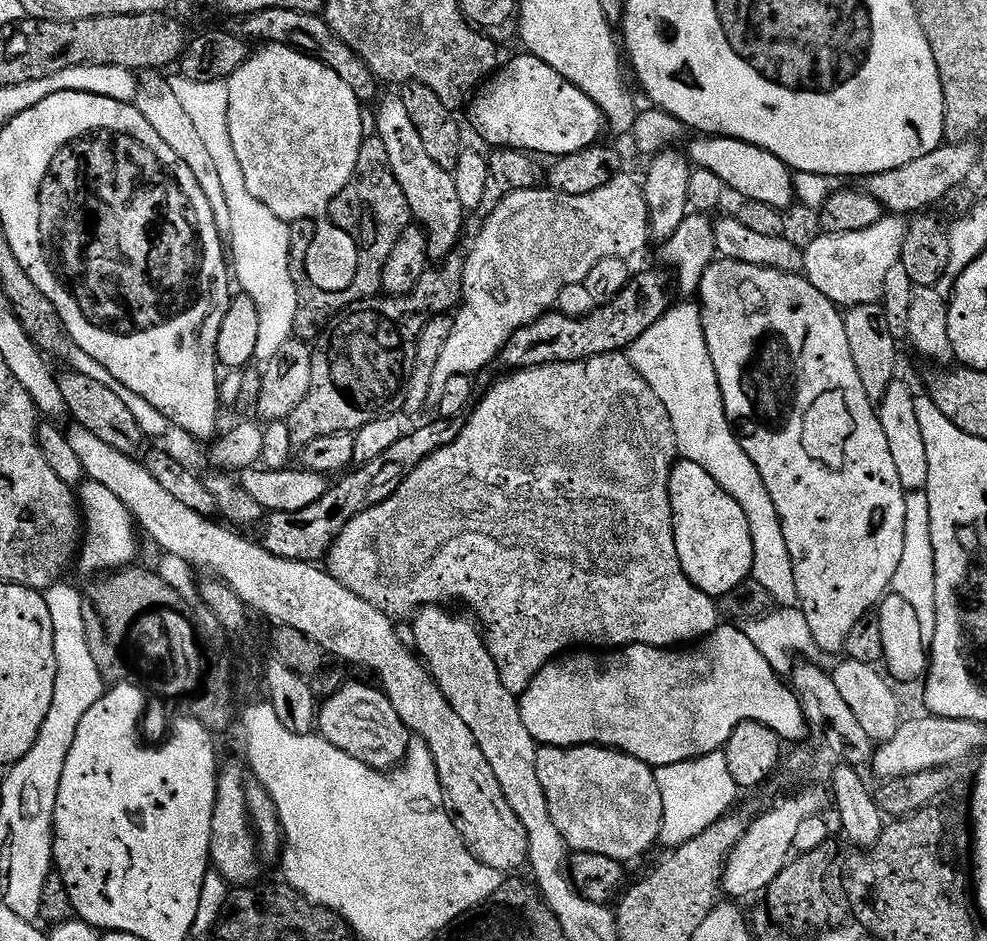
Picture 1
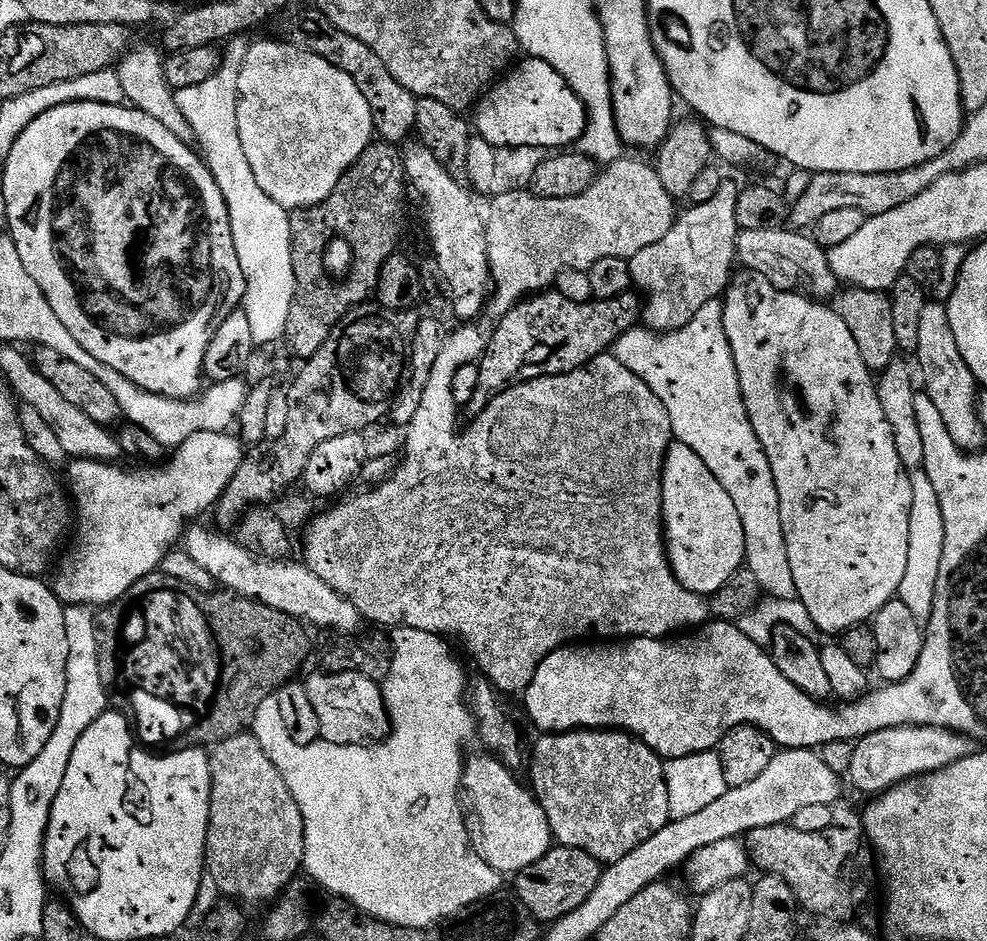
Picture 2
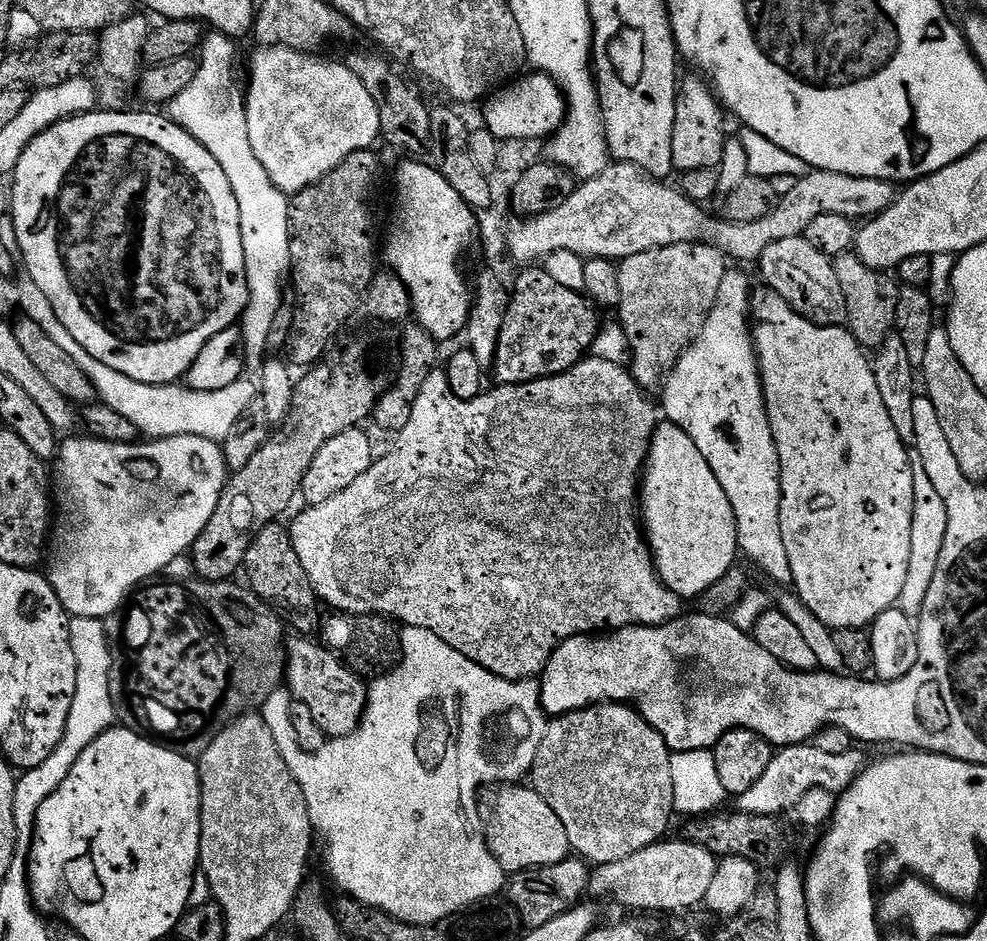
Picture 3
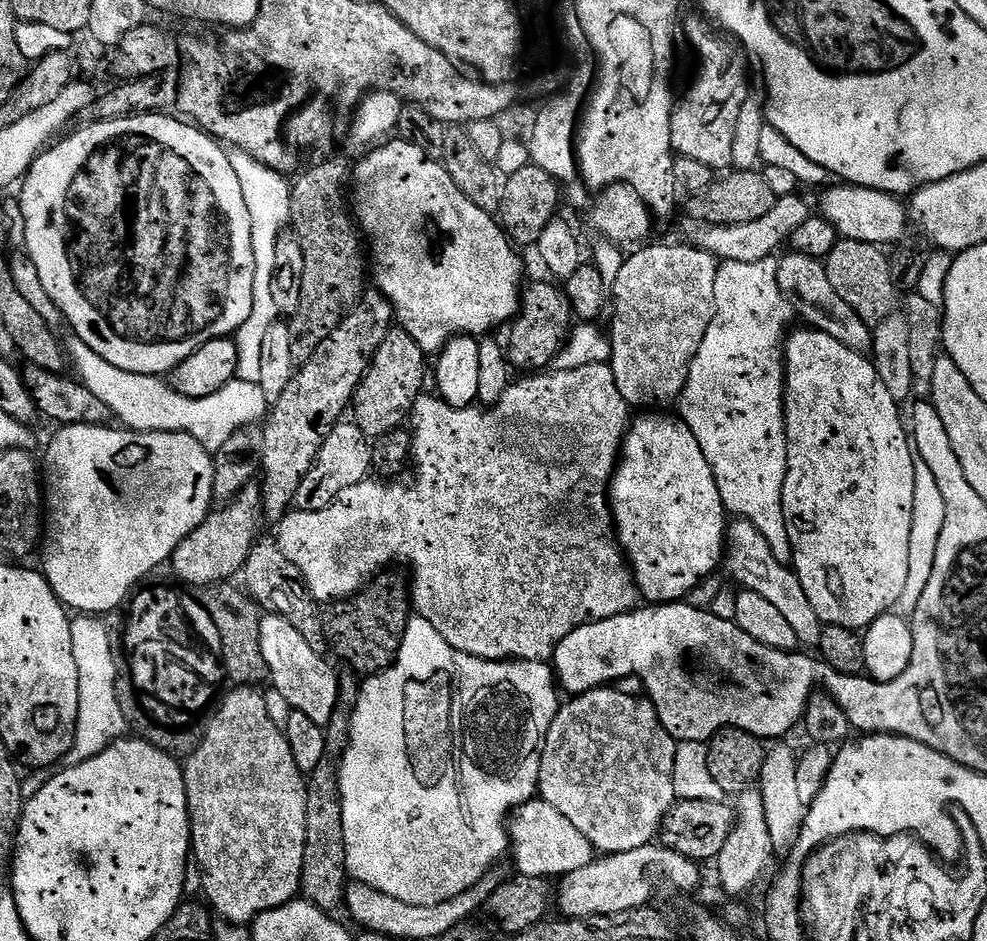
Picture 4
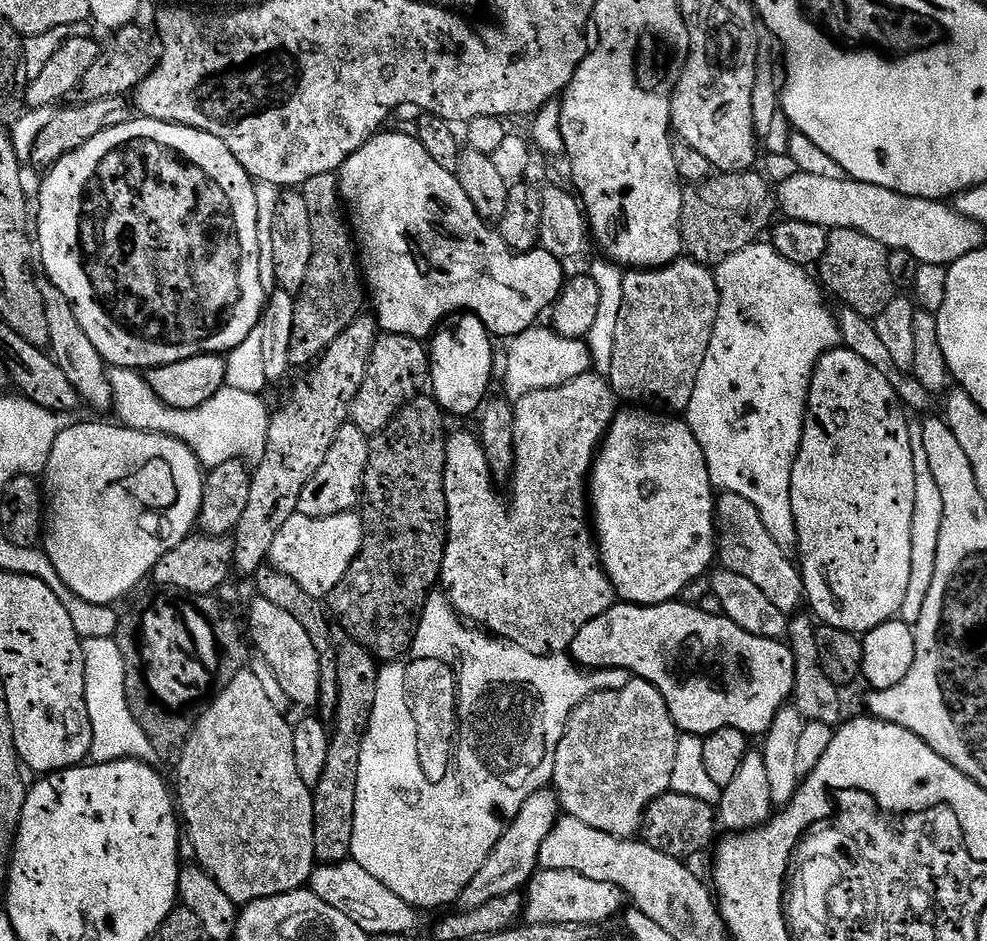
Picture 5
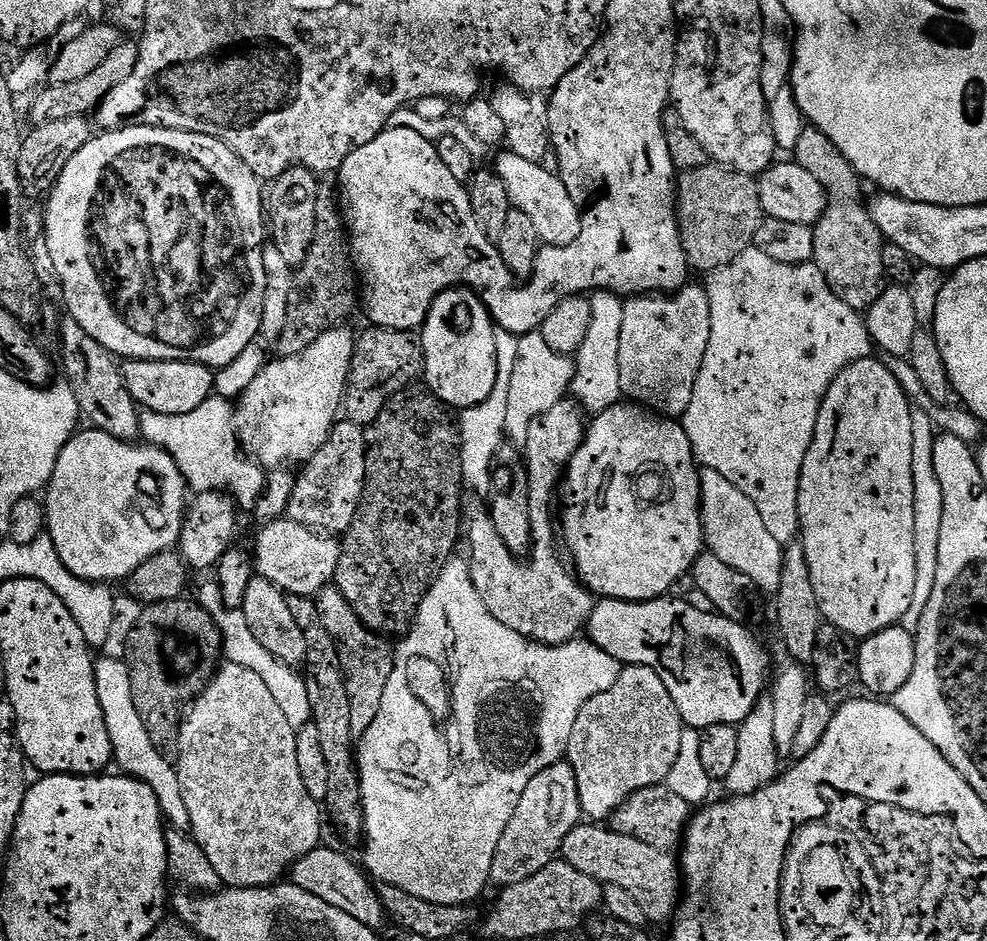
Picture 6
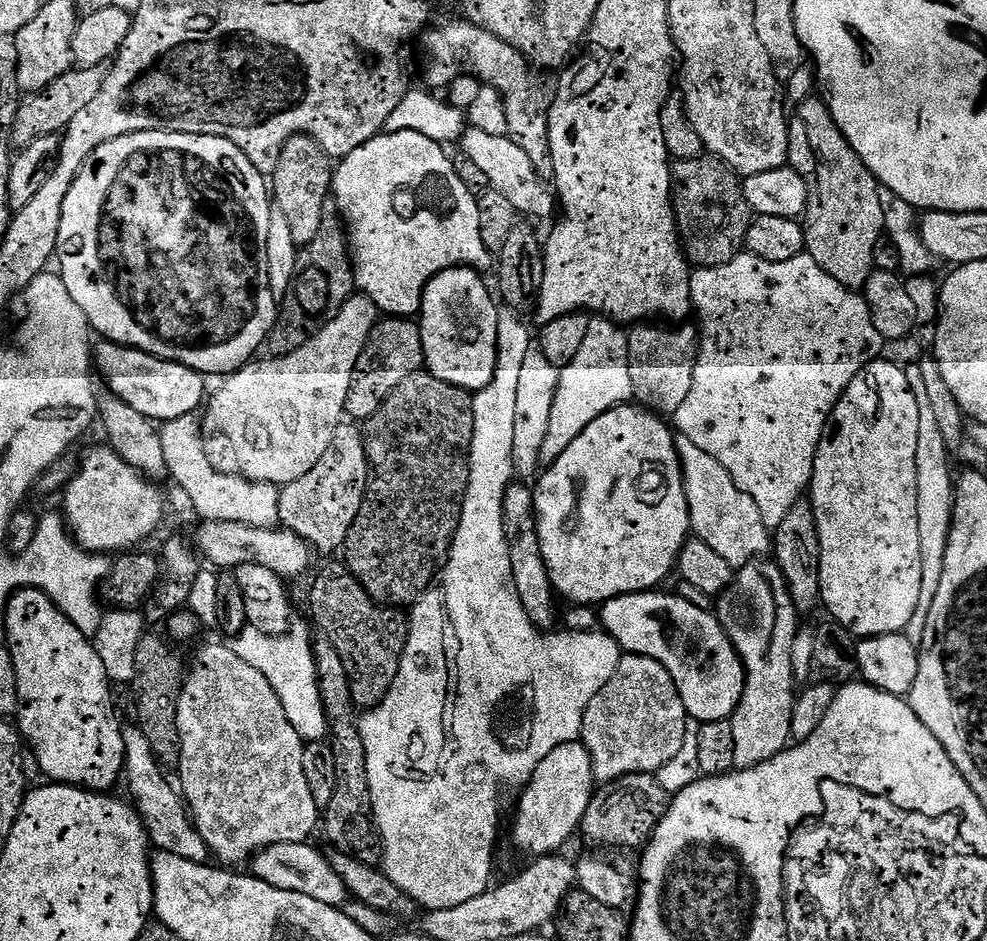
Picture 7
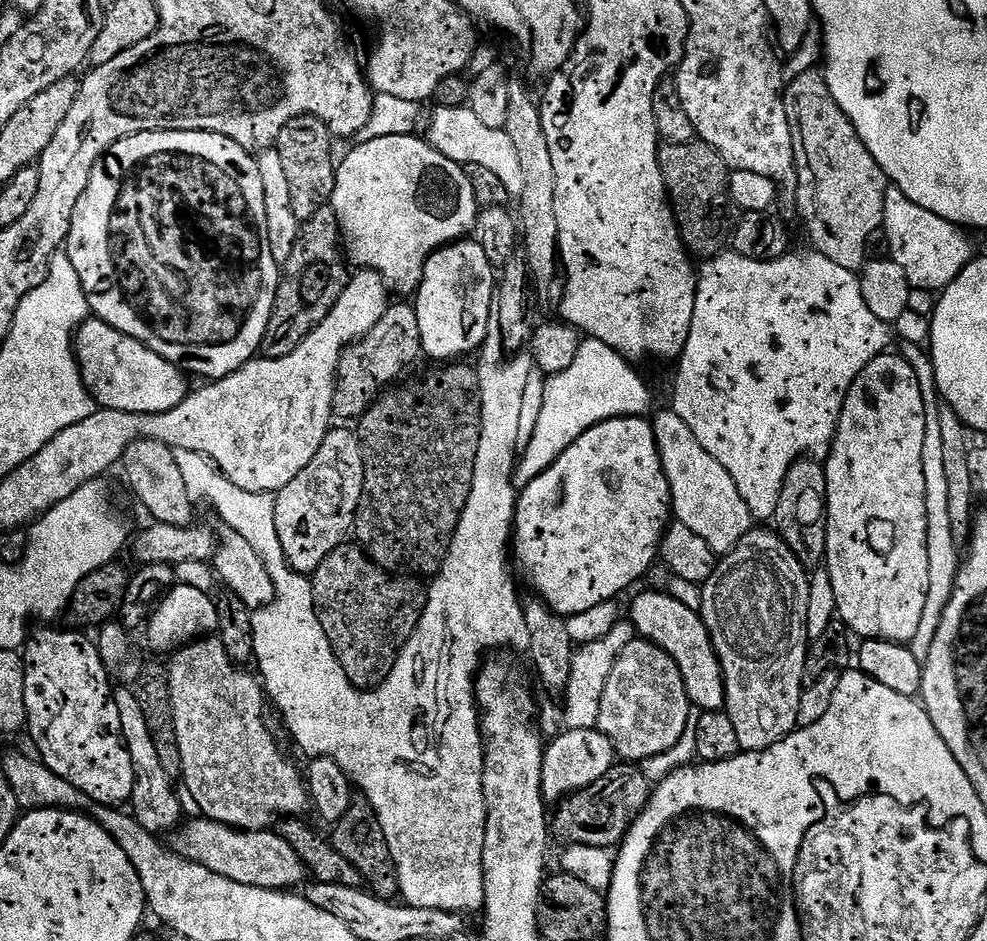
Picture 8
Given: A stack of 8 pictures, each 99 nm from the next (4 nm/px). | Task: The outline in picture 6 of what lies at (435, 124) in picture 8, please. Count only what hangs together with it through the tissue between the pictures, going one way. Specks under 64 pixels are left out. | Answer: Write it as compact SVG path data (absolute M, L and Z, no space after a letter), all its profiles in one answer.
M507 150L501 152L501 156L497 158L496 164L494 164L494 170L502 178L502 186L506 186L506 194L510 198L512 207L522 210L522 214L530 214L534 230L538 230L541 245L566 246L570 242L574 242L574 238L578 238L578 234L582 230L582 222L580 221L582 209L580 205L574 202L572 192L566 190L566 186L560 181L559 175L553 169L551 172L550 169L543 168L540 165L543 163L527 156L522 156L519 152Z

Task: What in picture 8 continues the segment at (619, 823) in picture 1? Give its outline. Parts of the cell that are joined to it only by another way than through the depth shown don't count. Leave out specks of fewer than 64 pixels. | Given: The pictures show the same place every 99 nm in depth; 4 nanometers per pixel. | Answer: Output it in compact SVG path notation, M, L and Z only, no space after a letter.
M646 639L631 640L622 650L622 654L618 654L614 670L610 670L610 678L606 678L596 719L596 727L610 738L610 742L616 748L617 757L624 762L643 762L654 758L654 754L662 754L662 750L670 750L670 746L674 746L678 738L682 738L686 722L693 719L693 716L694 705L688 699L682 674L674 658L670 658L670 654L666 654L664 648L659 648Z

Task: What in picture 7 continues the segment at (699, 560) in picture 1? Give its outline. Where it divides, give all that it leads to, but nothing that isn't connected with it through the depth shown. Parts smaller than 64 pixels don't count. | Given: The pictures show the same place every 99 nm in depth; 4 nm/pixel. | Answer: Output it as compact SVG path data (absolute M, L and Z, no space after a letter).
M617 404L606 414L594 418L570 446L552 464L543 469L542 475L535 481L536 494L536 529L538 530L538 542L542 550L542 558L546 562L548 577L552 583L557 597L564 596L576 606L600 606L605 600L612 600L615 596L625 596L631 592L647 592L659 589L660 583L666 578L666 574L677 567L680 551L685 542L690 538L690 510L686 502L686 490L684 489L684 475L680 469L680 459L676 453L676 436L673 429L664 424L657 413L648 411L643 406L629 406Z

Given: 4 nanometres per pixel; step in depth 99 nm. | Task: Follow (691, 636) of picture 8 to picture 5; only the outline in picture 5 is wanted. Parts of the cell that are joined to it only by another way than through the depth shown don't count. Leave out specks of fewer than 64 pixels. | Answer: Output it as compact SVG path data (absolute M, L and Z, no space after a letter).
M617 602L612 605L610 610L606 610L602 614L598 614L598 618L594 618L590 622L586 622L586 626L582 626L582 630L578 630L578 638L574 638L570 655L581 668L585 670L599 670L602 668L625 668L631 672L633 677L650 682L662 694L662 698L666 698L666 706L670 710L670 718L674 718L677 729L681 733L690 736L699 736L701 738L708 736L714 730L722 730L723 728L733 728L734 730L742 730L749 737L755 738L764 734L771 723L774 722L775 715L778 714L780 708L787 705L792 699L792 691L794 690L794 656L791 648L788 647L784 640L771 640L770 638L762 638L750 634L746 630L742 630L742 626L738 626L734 622L730 622L723 615L715 616L714 614L704 614L698 607L690 604L682 604L679 602L669 602L666 604L626 604Z

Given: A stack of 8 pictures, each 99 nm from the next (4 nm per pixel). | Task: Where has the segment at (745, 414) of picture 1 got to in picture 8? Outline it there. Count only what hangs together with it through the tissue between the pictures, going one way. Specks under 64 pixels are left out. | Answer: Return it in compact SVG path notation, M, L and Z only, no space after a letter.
M899 354L875 356L858 374L846 394L846 402L836 423L836 436L832 448L823 461L826 474L826 498L828 499L828 522L824 559L829 572L830 583L837 600L836 611L849 633L857 632L864 640L889 640L895 644L907 645L922 622L922 609L926 607L926 590L930 587L930 554L926 554L926 474L922 474L922 442L926 439L926 406L923 405L922 391L918 377L910 368L909 362Z

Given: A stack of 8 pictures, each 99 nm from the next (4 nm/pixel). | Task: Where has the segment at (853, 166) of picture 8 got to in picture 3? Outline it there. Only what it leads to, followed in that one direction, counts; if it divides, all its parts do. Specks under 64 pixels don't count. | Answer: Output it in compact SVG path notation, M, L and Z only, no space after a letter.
M845 254L835 257L838 286L842 286L842 294L848 303L847 329L852 337L865 350L875 350L884 343L887 336L893 335L896 327L896 307L901 285L891 275L881 269L871 268L860 261L855 254Z

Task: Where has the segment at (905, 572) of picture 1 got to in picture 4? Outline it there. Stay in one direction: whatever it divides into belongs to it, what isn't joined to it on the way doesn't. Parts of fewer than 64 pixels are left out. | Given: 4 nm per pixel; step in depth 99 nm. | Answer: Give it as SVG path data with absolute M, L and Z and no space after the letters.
M913 451L914 458L914 518L910 518L910 558L908 560L906 586L902 589L902 595L898 598L895 611L905 618L911 618L918 610L918 601L930 583L930 574L934 574L934 558L938 558L938 538L942 534L942 525L946 522L946 501L942 498L942 490L930 466L922 459L922 454Z

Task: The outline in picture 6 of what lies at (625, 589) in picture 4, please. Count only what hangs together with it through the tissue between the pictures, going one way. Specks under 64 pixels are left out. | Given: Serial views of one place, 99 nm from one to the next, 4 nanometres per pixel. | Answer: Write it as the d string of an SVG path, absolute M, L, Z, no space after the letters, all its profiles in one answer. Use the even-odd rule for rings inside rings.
M572 398L560 400L553 408L546 410L541 416L536 416L534 422L530 422L528 437L522 445L522 455L528 466L528 485L530 486L530 518L532 519L530 558L517 558L506 546L506 542L498 538L498 530L494 530L494 522L487 507L465 507L462 512L462 536L466 544L468 540L469 546L472 547L472 556L467 557L468 567L472 570L474 586L486 602L490 614L494 614L498 622L510 626L510 630L528 637L529 640L538 640L542 644L565 644L567 640L577 639L585 631L588 620L592 617L593 593L580 583L579 576L575 575L573 569L566 563L558 547L558 524L557 521L556 524L552 521L552 488L561 487L562 473L572 461L576 447L584 440L585 431L585 413ZM287 518L270 520L256 536L254 551L255 571L288 596L315 597L323 588L333 583L340 557L341 541L335 535L307 528Z

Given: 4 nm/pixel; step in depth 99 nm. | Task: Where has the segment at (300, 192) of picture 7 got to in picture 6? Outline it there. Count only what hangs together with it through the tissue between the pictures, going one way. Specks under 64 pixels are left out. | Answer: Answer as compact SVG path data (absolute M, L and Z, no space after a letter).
M293 165L293 168L284 171L271 183L266 196L272 243L293 268L305 261L306 254L313 245L314 231L317 230L317 194L320 189L317 180L317 175L308 168Z

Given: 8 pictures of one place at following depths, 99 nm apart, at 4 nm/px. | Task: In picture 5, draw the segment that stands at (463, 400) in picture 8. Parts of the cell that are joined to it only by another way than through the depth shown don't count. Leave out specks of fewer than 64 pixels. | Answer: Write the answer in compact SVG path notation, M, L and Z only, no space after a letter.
M431 395L411 400L377 436L368 441L368 461L362 489L364 541L346 578L326 597L326 608L335 623L354 642L361 644L380 662L409 655L420 615L440 579L442 558L448 541L448 507L444 489L444 468L448 464L448 441L444 432L446 413Z

